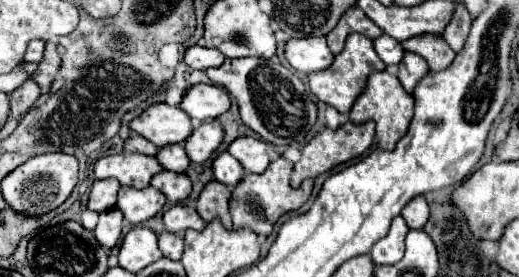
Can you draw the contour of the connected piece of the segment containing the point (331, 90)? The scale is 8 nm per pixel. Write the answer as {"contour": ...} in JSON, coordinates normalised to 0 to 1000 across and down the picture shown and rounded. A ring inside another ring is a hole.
{"contour":[[[674,123],[667,137],[667,166],[655,195],[644,202],[644,224],[620,253],[620,260],[601,260],[593,267],[593,310],[601,325],[601,339],[644,383],[651,404],[659,412],[671,412],[686,347],[697,332],[701,303],[705,303],[705,282],[717,267],[717,260],[728,260],[728,253],[740,253],[744,231],[736,231],[736,217],[728,209],[728,195],[721,188],[721,166],[717,166],[717,144],[697,130],[697,123]]]}

